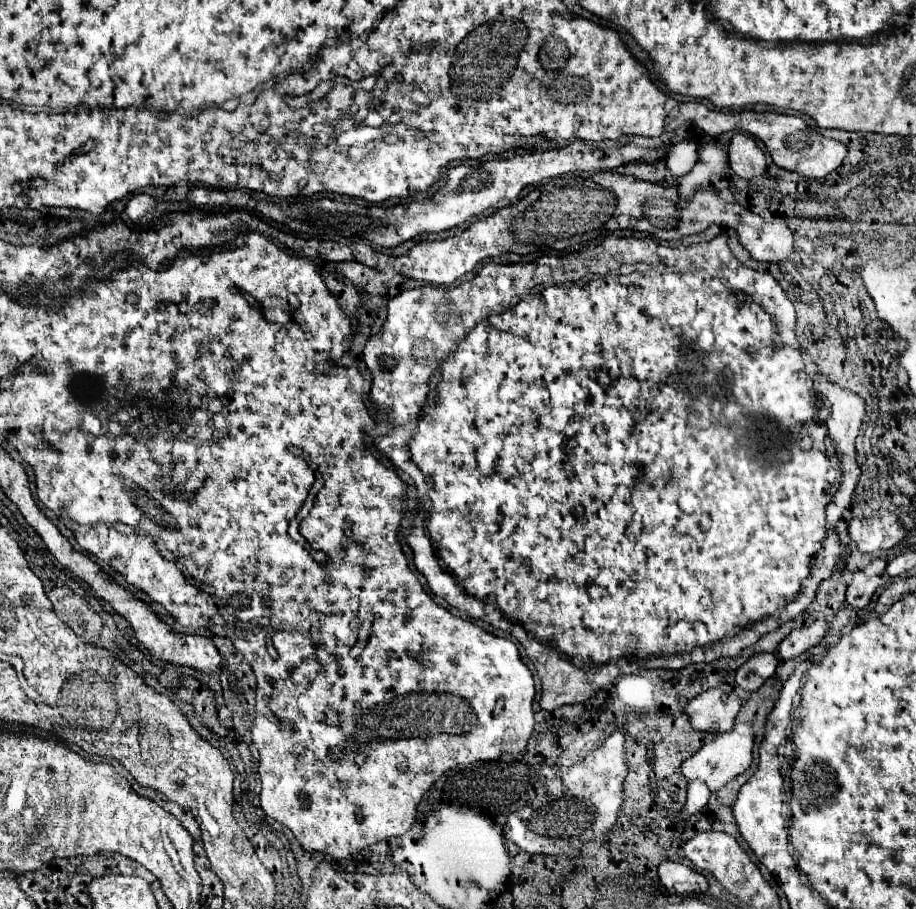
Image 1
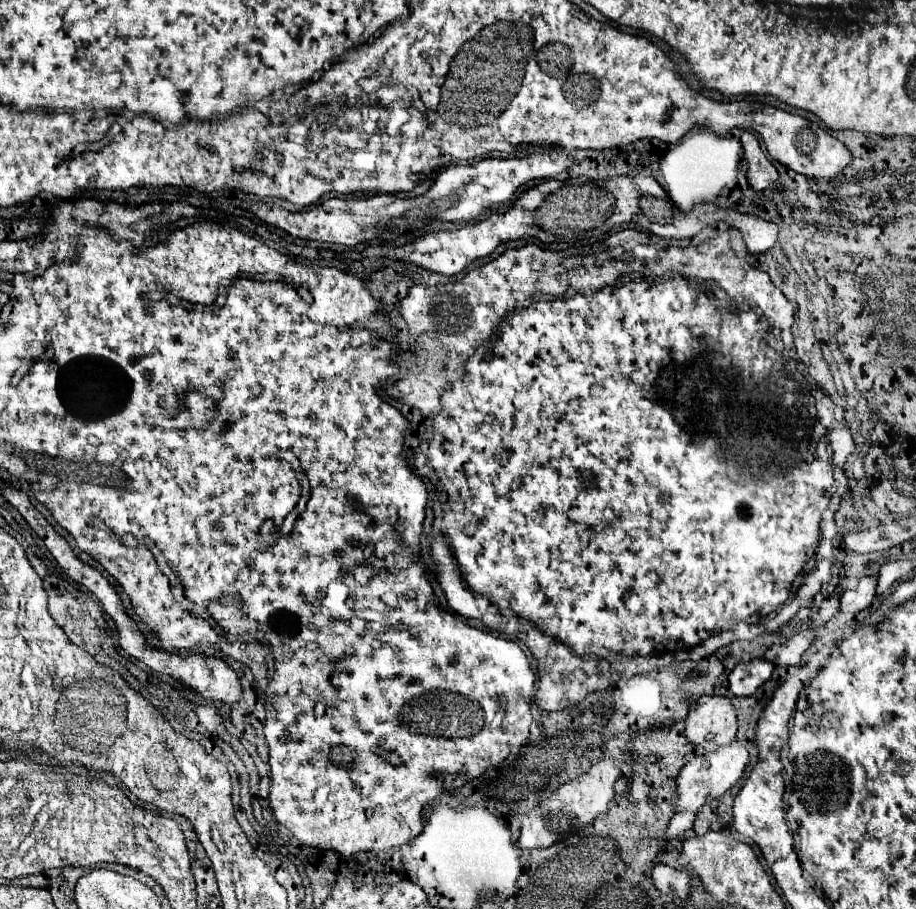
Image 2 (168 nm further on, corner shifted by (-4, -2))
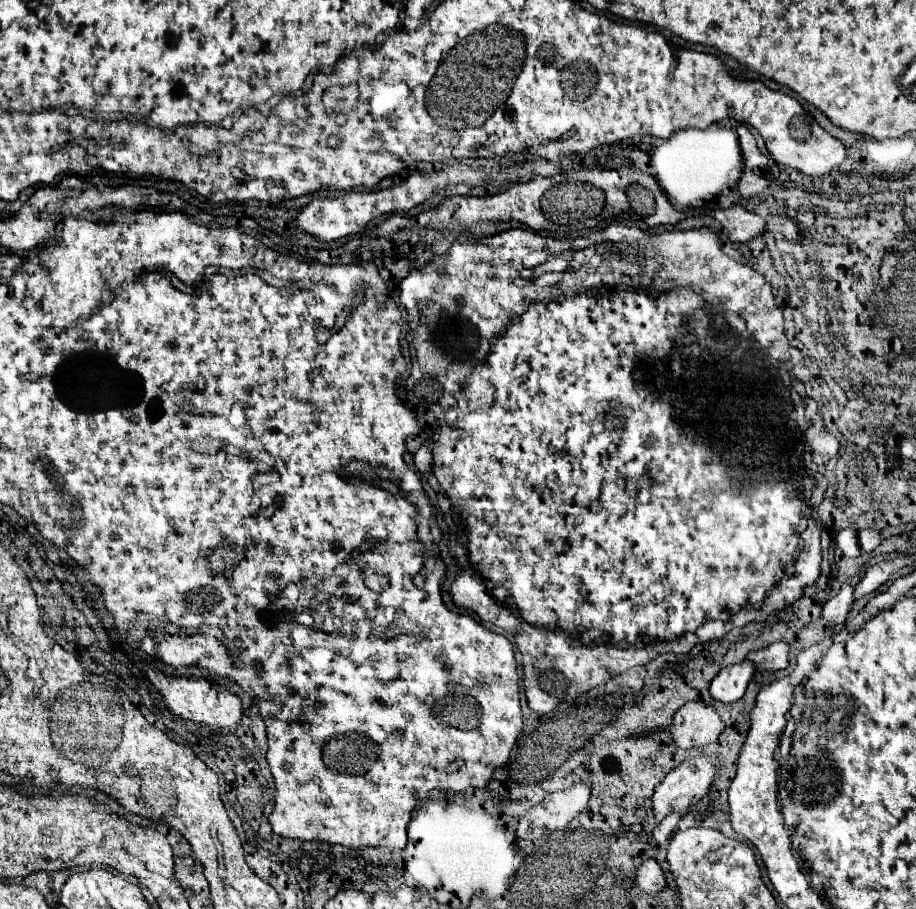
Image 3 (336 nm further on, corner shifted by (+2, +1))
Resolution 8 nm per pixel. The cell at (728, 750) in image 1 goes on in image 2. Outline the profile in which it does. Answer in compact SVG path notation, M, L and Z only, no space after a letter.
M734 740L732 744L720 746L718 750L704 752L700 756L696 756L678 774L678 800L676 800L674 808L698 812L708 800L720 798L724 792L728 792L742 778L746 766L748 766L748 760L750 760L748 750L738 740Z

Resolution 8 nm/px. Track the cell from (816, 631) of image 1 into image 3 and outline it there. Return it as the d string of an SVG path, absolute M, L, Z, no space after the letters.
M778 641L772 643L760 651L752 651L746 655L748 661L754 663L756 669L760 671L778 671L788 667L788 643Z

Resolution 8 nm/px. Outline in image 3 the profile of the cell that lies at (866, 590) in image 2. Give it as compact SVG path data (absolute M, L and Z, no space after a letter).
M848 583L842 585L840 593L824 603L822 619L828 621L828 623L834 623L834 625L844 625L846 617L848 617L848 611L852 607L852 601L854 601L852 591L854 591L852 585L848 585Z

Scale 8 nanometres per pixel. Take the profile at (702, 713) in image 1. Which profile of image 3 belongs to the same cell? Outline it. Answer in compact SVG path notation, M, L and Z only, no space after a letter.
M690 701L672 717L670 733L680 749L700 749L718 739L724 731L720 715L702 701Z

